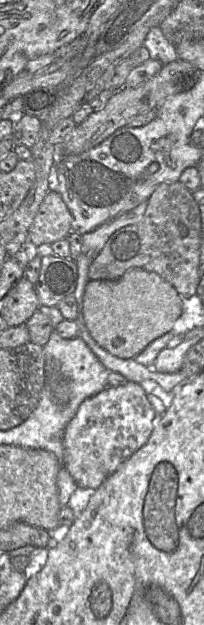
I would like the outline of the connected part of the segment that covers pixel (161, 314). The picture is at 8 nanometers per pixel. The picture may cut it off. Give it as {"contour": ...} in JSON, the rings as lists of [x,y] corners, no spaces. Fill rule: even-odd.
{"contour":[[[130,269],[116,280],[90,280],[83,295],[83,317],[91,337],[110,354],[135,358],[152,341],[170,332],[183,308],[176,289],[155,272]]]}

